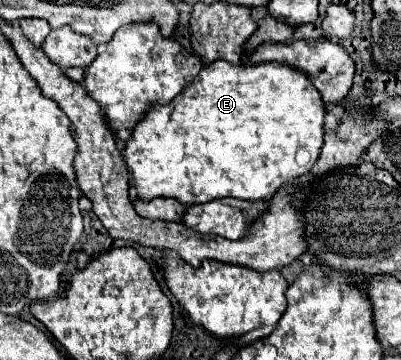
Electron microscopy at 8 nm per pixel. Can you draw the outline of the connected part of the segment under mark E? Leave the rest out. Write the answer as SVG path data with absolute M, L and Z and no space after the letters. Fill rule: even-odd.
M214 61L172 103L152 107L136 125L124 151L132 173L130 185L138 189L136 197L144 201L174 197L184 205L196 205L222 197L246 201L270 199L284 183L314 167L324 145L324 115L324 101L302 71L280 63L246 67Z

